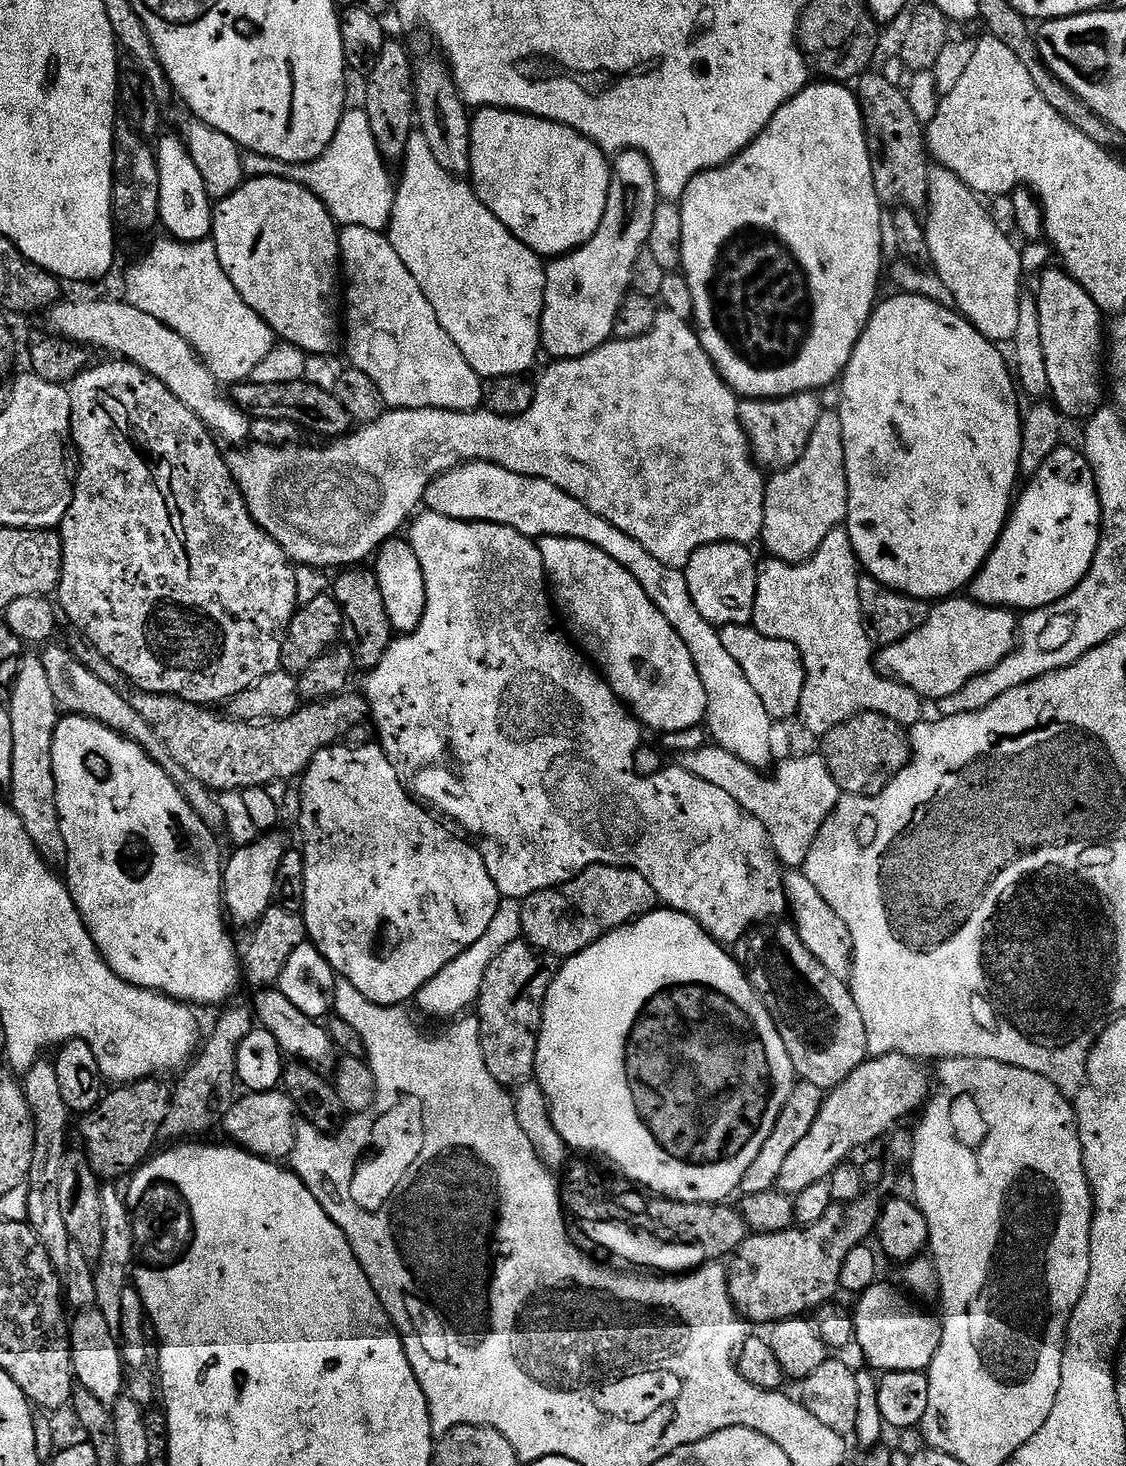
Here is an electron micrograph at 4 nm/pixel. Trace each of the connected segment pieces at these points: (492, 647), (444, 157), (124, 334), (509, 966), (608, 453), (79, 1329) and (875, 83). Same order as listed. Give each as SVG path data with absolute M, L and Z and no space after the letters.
M424 510L411 521L406 539L412 544L422 566L426 586L425 613L414 631L393 639L386 654L382 654L375 668L365 675L368 677L364 680L362 692L368 702L371 723L380 734L386 730L387 708L436 708L447 718L452 744L456 744L456 756L460 756L460 764L464 764L468 788L472 788L472 796L476 796L476 804L480 804L480 816L484 816L484 828L488 828L490 834L492 856L491 852L485 855L486 870L490 870L490 878L494 878L494 886L498 886L503 899L523 901L525 896L573 880L593 864L614 864L642 873L646 882L654 886L656 899L661 905L696 920L721 946L736 944L740 939L741 943L757 926L767 925L773 919L772 912L789 911L788 896L784 893L785 873L772 848L766 826L762 826L758 818L742 811L738 802L726 794L726 790L718 790L718 786L702 782L702 778L690 774L685 768L668 766L653 776L637 774L634 754L642 743L642 725L632 715L629 705L614 694L611 684L593 667L589 657L569 639L565 629L556 625L556 616L552 613L553 601L550 599L550 581L544 570L540 545L533 537L524 536L510 526L477 520L455 520Z
M428 60L417 67L414 72L416 90L416 114L419 131L426 138L430 150L444 169L453 176L467 177L471 173L470 138L472 137L472 121L470 109L460 97L452 73L445 61Z
M76 300L73 304L53 304L46 312L47 331L66 340L73 340L75 344L91 346L93 349L105 348L112 352L108 354L113 357L137 364L141 370L163 382L170 394L174 394L178 402L185 404L213 436L225 445L232 444L228 446L243 445L240 443L244 439L247 441L250 436L249 417L225 393L224 396L220 393L220 381L188 345L186 338L170 330L170 326L158 322L158 318L150 318L150 314L142 314L142 310L117 300Z
M527 942L506 946L506 950L490 962L490 970L486 970L486 978L482 978L478 1015L486 1070L494 1074L499 1084L519 1086L533 1079L544 1003L557 971L557 957L543 953Z
M667 310L657 311L654 326L642 338L613 339L590 354L579 356L573 360L558 360L549 363L549 365L549 368L544 372L544 377L536 384L536 397L530 410L526 410L521 416L499 416L498 413L491 410L476 412L480 410L393 408L384 411L373 424L361 424L348 435L325 443L328 444L325 448L300 448L301 446L275 448L253 443L251 445L252 452L229 451L226 456L228 468L232 471L234 482L240 487L242 498L256 525L284 547L284 553L287 554L289 560L300 566L311 566L321 570L356 566L364 562L360 560L366 559L368 555L369 559L380 545L395 537L401 531L399 528L403 529L413 519L414 513L424 504L426 490L437 476L450 472L453 468L466 464L468 461L494 463L514 474L533 476L542 478L546 482L554 482L554 486L558 486L562 490L566 490L566 494L578 498L578 502L582 502L590 511L598 514L598 518L606 518L606 522L610 522L614 526L618 526L618 530L630 534L630 538L634 538L646 550L650 550L650 554L654 554L654 558L658 558L658 562L671 568L681 570L687 568L690 557L707 544L730 542L731 544L752 546L760 540L764 525L765 473L756 463L752 450L748 446L748 436L739 424L737 393L733 392L728 387L728 383L721 378L720 371L716 369L714 362L706 354L695 327L685 317Z
M95 1306L77 1311L73 1316L76 1317L73 1318L72 1324L70 1320L70 1347L75 1383L90 1390L90 1394L94 1394L98 1402L115 1405L126 1388L126 1365L121 1341L117 1333L110 1330L106 1318Z
M876 70L859 77L858 99L864 115L864 130L868 133L868 153L872 156L872 173L881 205L889 209L920 210L928 203L928 173L930 153L926 143L926 128L915 117L905 89L891 84Z

